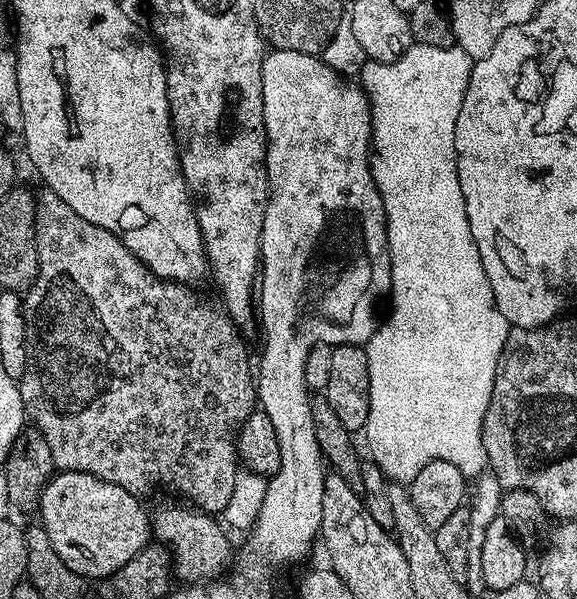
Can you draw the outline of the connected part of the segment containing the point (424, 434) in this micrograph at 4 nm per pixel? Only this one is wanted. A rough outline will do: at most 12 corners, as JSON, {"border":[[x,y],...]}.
{"border":[[365,59],[392,313],[363,439],[389,481],[488,468],[510,331],[458,182],[474,61]]}

